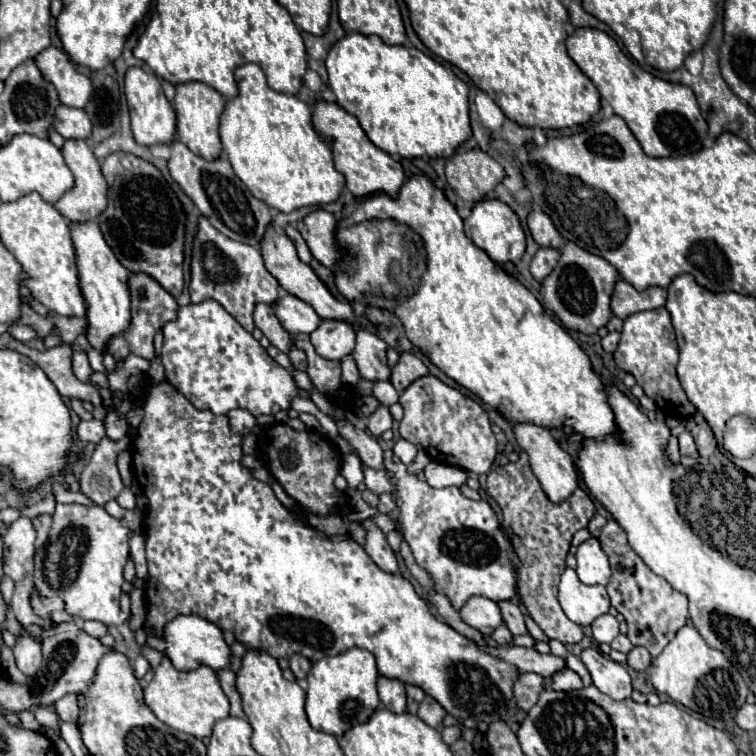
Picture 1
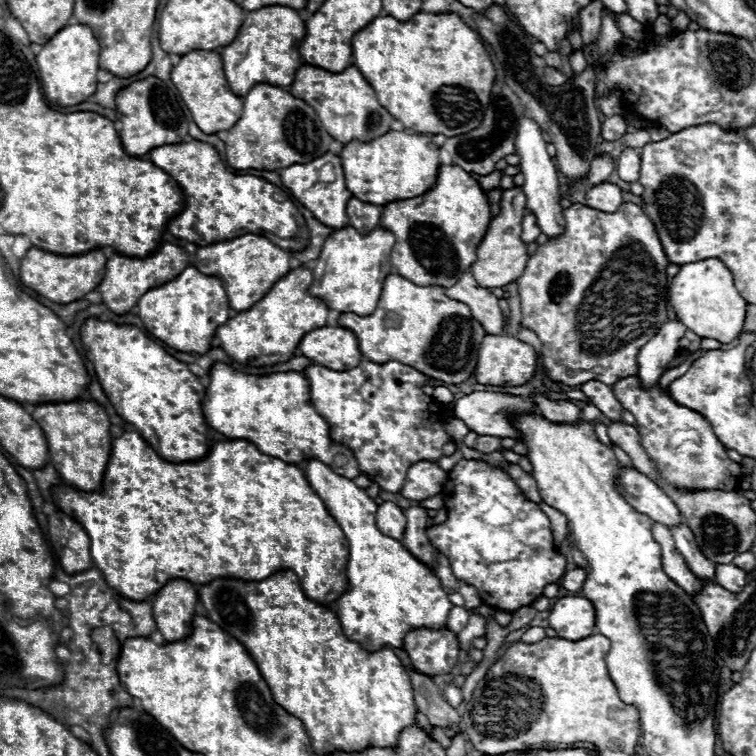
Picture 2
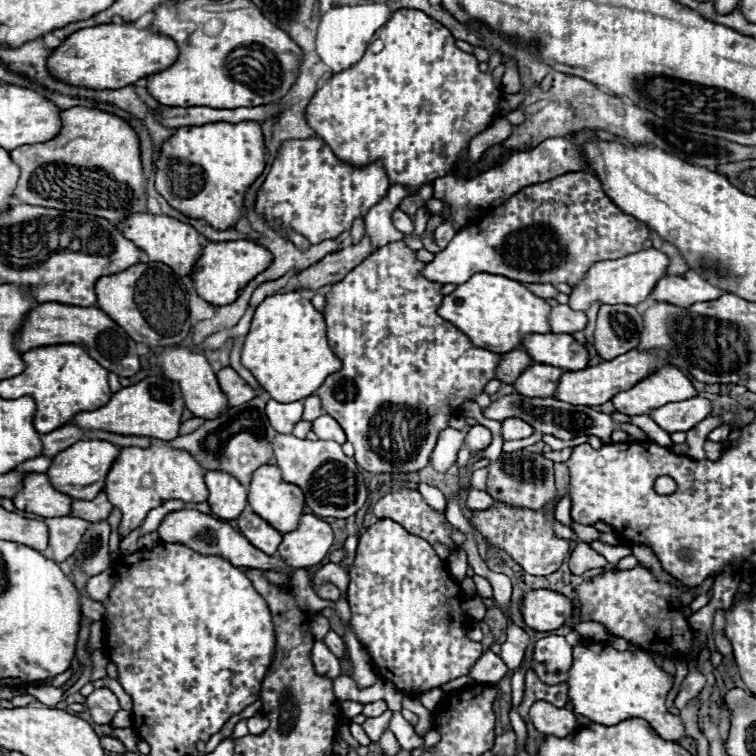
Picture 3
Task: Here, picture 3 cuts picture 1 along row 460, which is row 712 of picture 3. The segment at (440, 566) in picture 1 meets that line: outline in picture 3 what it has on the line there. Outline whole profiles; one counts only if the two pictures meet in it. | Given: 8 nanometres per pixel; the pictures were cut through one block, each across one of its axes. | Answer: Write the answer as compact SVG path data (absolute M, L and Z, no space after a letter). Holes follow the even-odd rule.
M386 710L386 712L384 712L382 716L378 716L378 718L368 718L368 720L362 724L362 728L364 728L366 734L370 736L370 740L378 740L380 734L388 728L390 718L392 718L392 710Z

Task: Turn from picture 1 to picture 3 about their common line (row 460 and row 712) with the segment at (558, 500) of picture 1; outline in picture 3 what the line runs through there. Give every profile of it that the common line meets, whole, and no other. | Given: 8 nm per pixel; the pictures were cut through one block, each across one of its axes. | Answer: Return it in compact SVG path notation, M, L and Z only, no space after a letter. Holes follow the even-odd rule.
M544 700L534 702L534 706L530 708L530 718L532 718L536 730L546 736L566 738L580 728L572 710L556 708Z

